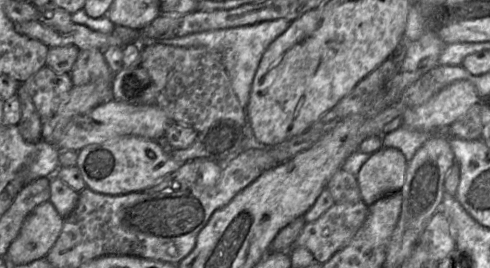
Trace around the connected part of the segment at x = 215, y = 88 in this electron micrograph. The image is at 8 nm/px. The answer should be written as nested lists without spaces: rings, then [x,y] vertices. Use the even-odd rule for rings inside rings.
[[[156,43],[141,46],[140,66],[147,70],[155,86],[156,105],[166,113],[171,122],[189,126],[198,133],[220,120],[232,120],[242,127],[245,124],[245,109],[241,107],[232,89],[220,54],[203,46],[177,47]]]

